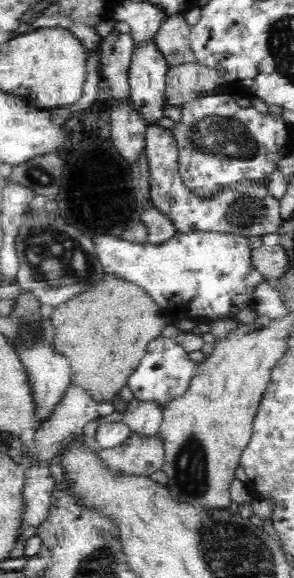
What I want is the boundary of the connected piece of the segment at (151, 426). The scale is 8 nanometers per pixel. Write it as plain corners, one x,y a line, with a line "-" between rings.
133,399
128,402
122,421
130,428
132,434
158,434
164,408
165,404

